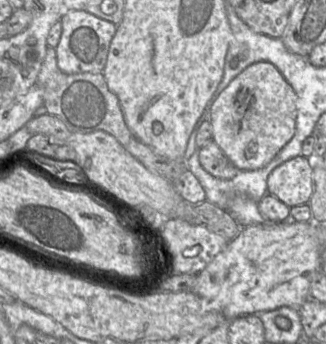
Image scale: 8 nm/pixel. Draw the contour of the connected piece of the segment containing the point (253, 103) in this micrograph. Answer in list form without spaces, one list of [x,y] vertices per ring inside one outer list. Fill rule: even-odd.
[[[270,62],[251,64],[219,94],[210,109],[213,141],[239,170],[266,166],[296,131],[297,95]]]

